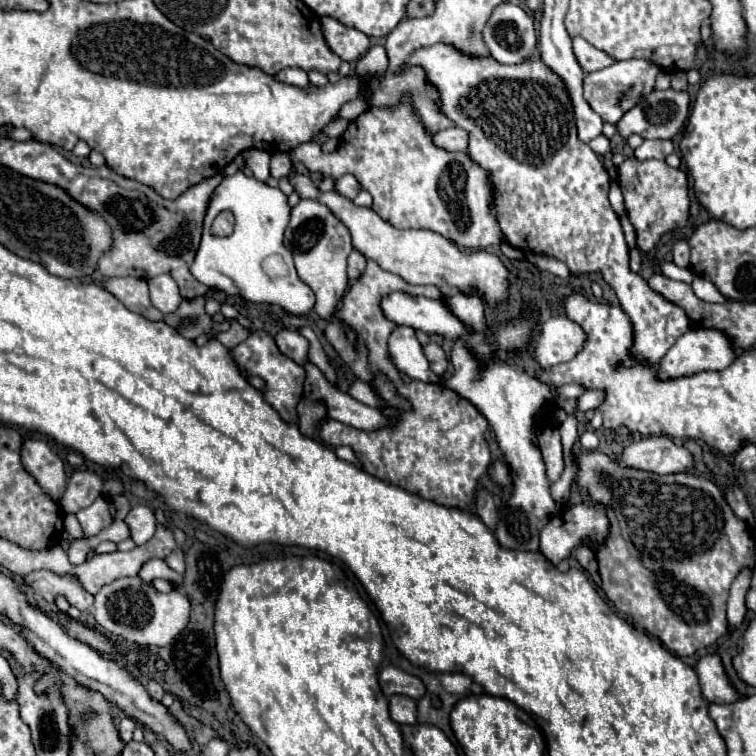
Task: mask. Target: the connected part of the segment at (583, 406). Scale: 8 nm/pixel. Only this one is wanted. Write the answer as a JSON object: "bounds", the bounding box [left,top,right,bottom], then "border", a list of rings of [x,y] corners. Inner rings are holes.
{"bounds":[577,391,603,413],"border":[[[585,391],[585,393],[577,399],[577,411],[585,413],[585,411],[589,411],[589,409],[597,409],[597,407],[601,405],[601,399],[603,399],[601,391]]]}

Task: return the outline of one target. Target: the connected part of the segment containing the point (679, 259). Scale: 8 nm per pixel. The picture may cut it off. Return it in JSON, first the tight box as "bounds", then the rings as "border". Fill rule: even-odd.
{"bounds":[673,241,689,267],"border":[[[677,241],[673,247],[673,263],[677,267],[689,267],[689,245],[685,241]]]}

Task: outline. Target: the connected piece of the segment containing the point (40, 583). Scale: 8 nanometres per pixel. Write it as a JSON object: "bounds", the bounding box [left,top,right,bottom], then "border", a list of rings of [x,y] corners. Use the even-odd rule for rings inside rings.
{"bounds":[23,571,93,611],"border":[[[31,571],[23,577],[23,583],[39,593],[45,601],[55,601],[57,595],[65,595],[67,601],[79,611],[93,609],[93,595],[83,591],[83,587],[73,577],[59,577],[51,571]]]}

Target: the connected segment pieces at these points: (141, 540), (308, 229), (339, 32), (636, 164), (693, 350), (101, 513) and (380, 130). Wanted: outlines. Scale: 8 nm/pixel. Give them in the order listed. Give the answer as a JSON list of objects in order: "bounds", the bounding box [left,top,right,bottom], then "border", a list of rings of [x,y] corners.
[{"bounds":[125,505,157,545],"border":[[[145,505],[131,507],[131,511],[125,517],[125,523],[131,529],[131,539],[135,541],[135,545],[145,545],[153,537],[157,525],[153,511]]]},{"bounds":[283,199,353,323],"border":[[[301,199],[291,209],[291,221],[289,221],[289,227],[285,229],[283,243],[293,253],[297,273],[313,289],[317,297],[315,311],[323,319],[337,323],[339,321],[337,305],[347,289],[347,257],[353,249],[349,229],[333,215],[333,211],[327,205],[315,199]]]},{"bounds":[321,17,369,63],"border":[[[321,17],[321,29],[329,49],[347,63],[357,61],[361,53],[367,53],[369,49],[369,37],[363,31],[345,27],[333,17]]]},{"bounds":[617,159,689,253],"border":[[[625,159],[619,167],[617,183],[625,197],[627,215],[637,231],[637,247],[647,253],[651,251],[659,239],[675,229],[683,229],[689,221],[689,187],[687,175],[681,169],[669,167],[665,161],[657,159]]]},{"bounds":[659,329,735,379],"border":[[[691,329],[689,333],[681,335],[675,345],[667,351],[667,355],[659,363],[659,375],[663,379],[671,377],[683,377],[683,375],[693,375],[699,371],[721,371],[729,367],[735,361],[735,349],[731,339],[717,331],[717,329]]]},{"bounds":[77,497,113,537],"border":[[[97,497],[89,507],[81,509],[77,513],[77,519],[81,523],[81,529],[83,529],[85,537],[93,537],[101,529],[105,529],[113,523],[113,515],[109,511],[109,503],[107,503],[105,497]]]},{"bounds":[289,95,503,249],"border":[[[403,95],[397,107],[369,105],[357,119],[349,121],[347,129],[339,137],[339,147],[333,153],[323,153],[317,143],[309,141],[289,151],[289,157],[293,163],[301,161],[311,173],[321,173],[323,177],[337,179],[345,173],[351,173],[359,181],[361,189],[371,193],[373,211],[397,229],[429,229],[467,249],[485,249],[503,241],[503,231],[499,227],[497,211],[493,205],[495,187],[491,183],[489,171],[477,165],[467,153],[451,153],[437,147],[433,143],[433,133],[427,131],[409,95]]]}]

